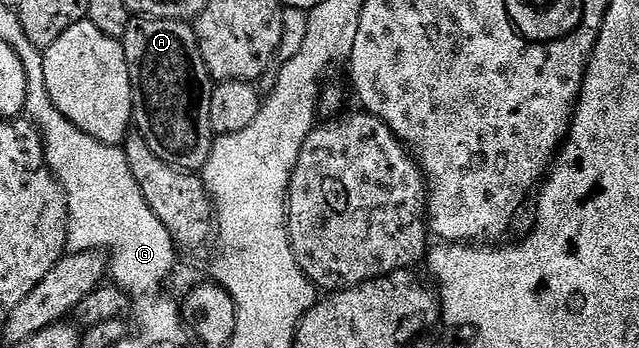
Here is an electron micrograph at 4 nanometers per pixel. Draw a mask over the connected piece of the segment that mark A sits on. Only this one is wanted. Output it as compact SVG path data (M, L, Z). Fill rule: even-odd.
M135 16L127 25L121 41L131 73L131 87L135 101L133 122L138 133L151 146L153 153L168 165L178 166L180 170L202 171L203 165L211 155L213 141L213 131L209 120L213 79L201 56L194 25L177 18Z

